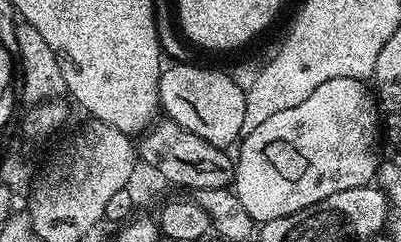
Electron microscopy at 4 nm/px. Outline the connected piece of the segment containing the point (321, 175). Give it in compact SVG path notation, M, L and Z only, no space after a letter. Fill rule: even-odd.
M340 78L319 84L319 88L315 88L315 92L311 92L311 96L307 96L307 100L295 104L295 108L283 108L283 112L275 112L275 116L263 120L263 124L259 124L259 128L255 128L255 132L244 135L240 139L241 151L235 154L235 173L231 183L232 189L239 196L239 204L243 204L243 208L247 208L247 216L251 216L254 223L260 224L283 216L291 216L311 204L319 204L319 200L327 200L327 196L335 196L335 192L347 192L347 188L370 185L376 179L377 168L383 161L382 155L377 155L377 130L379 134L379 107L370 87L362 79Z

